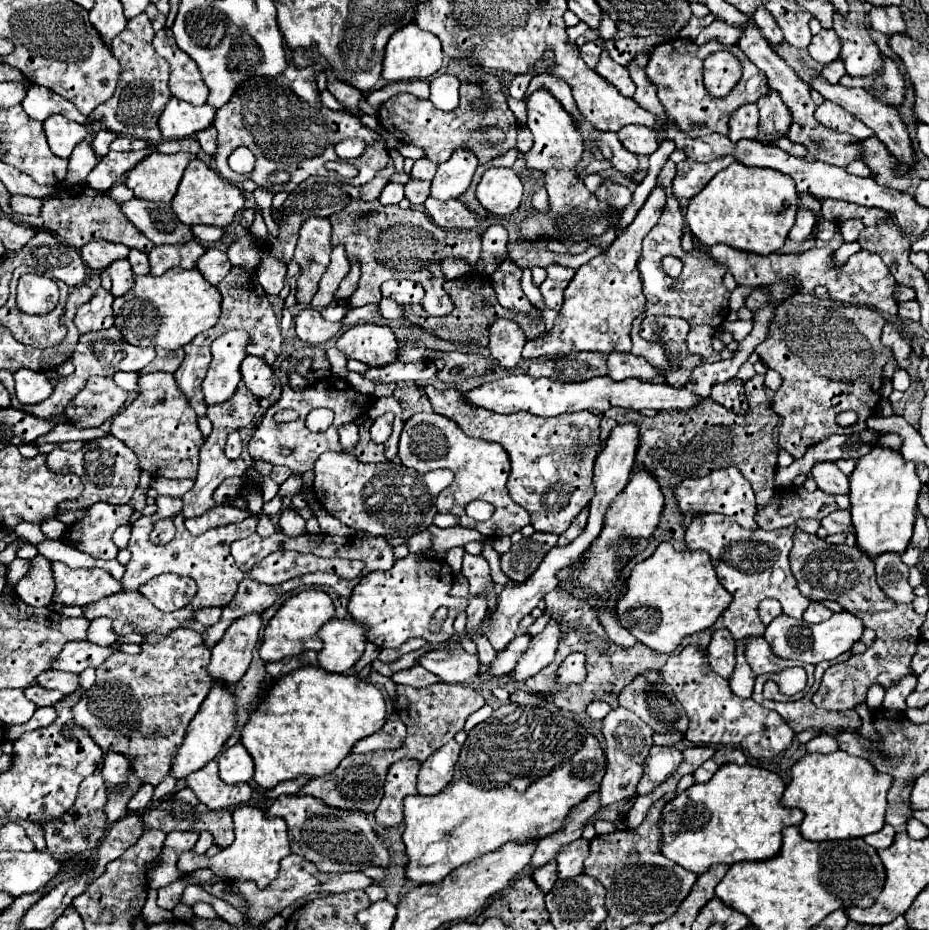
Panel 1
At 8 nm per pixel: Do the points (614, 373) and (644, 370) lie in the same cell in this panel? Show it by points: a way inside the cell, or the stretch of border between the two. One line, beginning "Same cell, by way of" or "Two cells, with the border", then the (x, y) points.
Same cell, by way of (629, 371)

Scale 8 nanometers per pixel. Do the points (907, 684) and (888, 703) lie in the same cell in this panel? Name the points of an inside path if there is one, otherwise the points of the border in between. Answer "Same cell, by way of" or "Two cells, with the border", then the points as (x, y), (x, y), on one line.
Same cell, by way of (895, 692)

